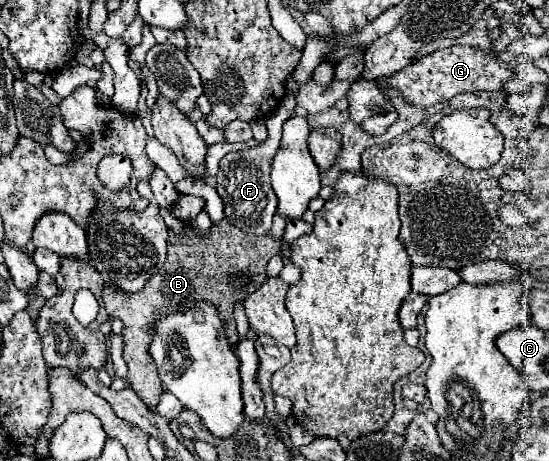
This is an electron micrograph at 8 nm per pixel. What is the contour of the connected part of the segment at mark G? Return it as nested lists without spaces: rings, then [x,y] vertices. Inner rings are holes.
[[[502,17],[499,19],[502,33],[493,42],[489,52],[485,52],[481,48],[473,48],[473,46],[461,46],[461,44],[431,52],[431,54],[419,58],[417,62],[405,66],[403,70],[393,72],[391,76],[387,76],[385,84],[381,84],[381,90],[387,96],[389,96],[391,90],[399,92],[401,98],[407,104],[415,106],[417,110],[427,110],[427,108],[431,108],[435,104],[451,100],[457,94],[463,94],[463,92],[479,92],[479,90],[507,92],[505,90],[505,82],[511,80],[515,76],[515,72],[509,68],[507,62],[499,60],[495,54],[503,52],[509,43],[522,35],[513,23]]]

